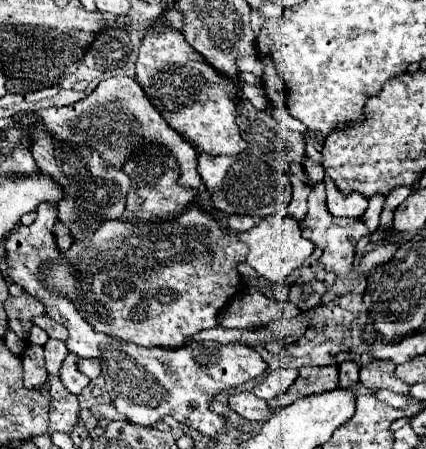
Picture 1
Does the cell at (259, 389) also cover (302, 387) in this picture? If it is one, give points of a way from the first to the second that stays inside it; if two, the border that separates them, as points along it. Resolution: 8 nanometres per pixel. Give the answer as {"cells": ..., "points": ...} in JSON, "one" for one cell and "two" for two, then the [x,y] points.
{"cells":"two","points":[[267,401],[287,391],[296,381],[296,378],[298,378],[299,369]]}

